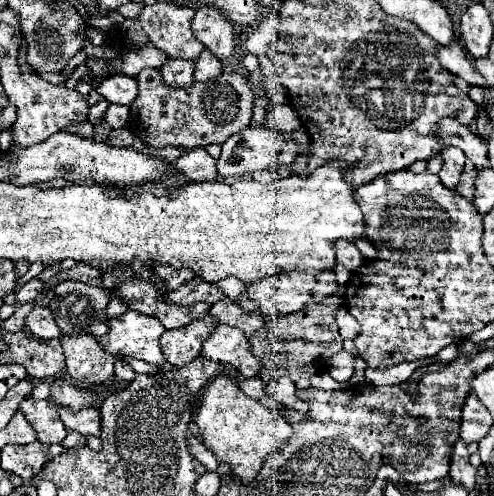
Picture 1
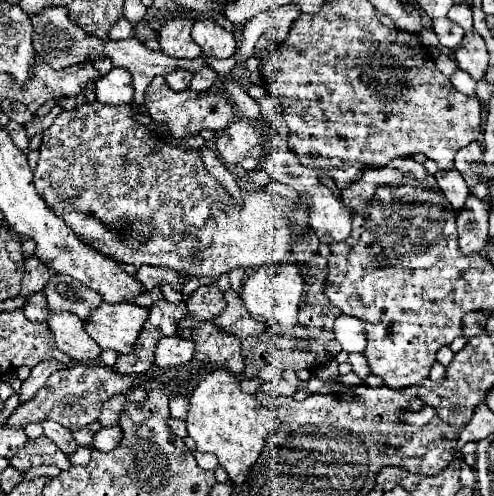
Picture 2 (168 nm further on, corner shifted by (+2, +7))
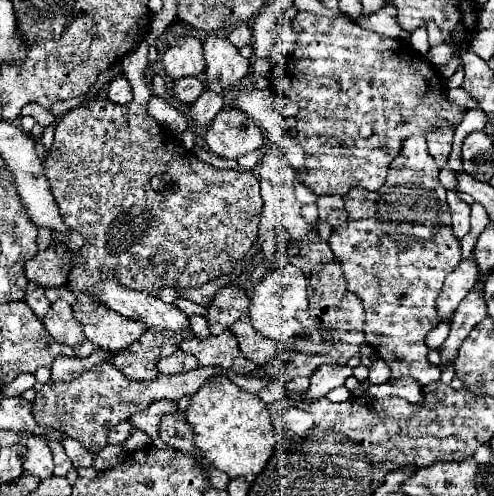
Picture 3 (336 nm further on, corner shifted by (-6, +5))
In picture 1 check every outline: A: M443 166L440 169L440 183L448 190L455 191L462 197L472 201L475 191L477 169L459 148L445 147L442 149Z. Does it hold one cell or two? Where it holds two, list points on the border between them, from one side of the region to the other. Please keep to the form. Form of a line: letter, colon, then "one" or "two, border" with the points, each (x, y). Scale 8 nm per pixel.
A: two, border (468, 160), (464, 164), (459, 181), (454, 188), (455, 190)

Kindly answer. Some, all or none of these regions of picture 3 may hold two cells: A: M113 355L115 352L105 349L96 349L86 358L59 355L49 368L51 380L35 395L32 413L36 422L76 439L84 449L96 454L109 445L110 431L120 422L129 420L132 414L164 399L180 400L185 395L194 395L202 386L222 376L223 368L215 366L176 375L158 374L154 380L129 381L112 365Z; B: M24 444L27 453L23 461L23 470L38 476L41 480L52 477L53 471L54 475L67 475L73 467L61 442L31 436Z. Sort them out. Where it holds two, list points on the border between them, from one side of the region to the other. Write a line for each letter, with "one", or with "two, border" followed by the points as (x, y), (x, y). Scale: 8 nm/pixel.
A: two, border (110, 361), (100, 362), (69, 381), (51, 380)
B: two, border (48, 440), (47, 445), (52, 451), (53, 470)

